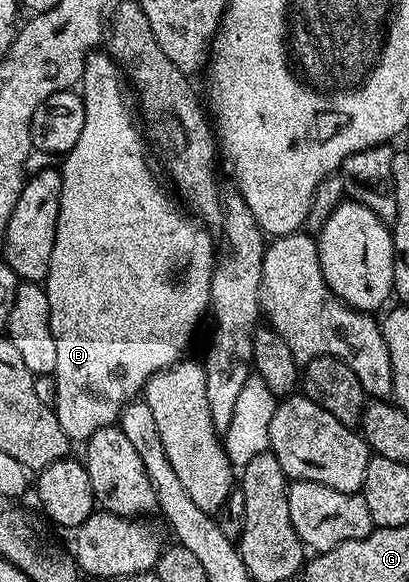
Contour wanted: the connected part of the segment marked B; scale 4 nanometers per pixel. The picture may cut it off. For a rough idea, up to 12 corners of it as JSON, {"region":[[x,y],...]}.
{"region":[[84,62],[44,287],[53,409],[111,427],[187,355],[214,240]]}

